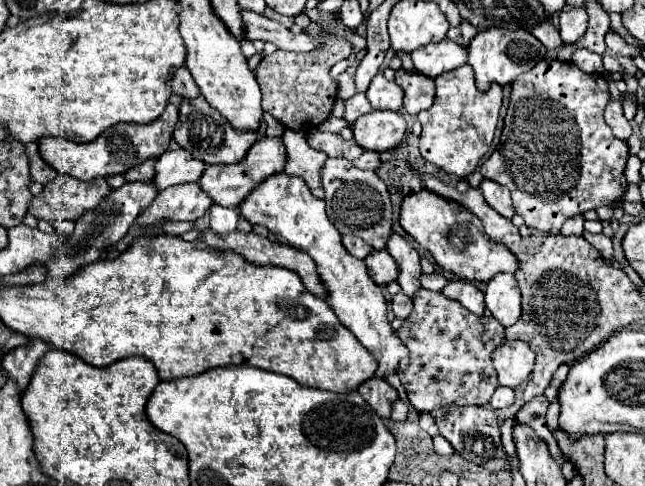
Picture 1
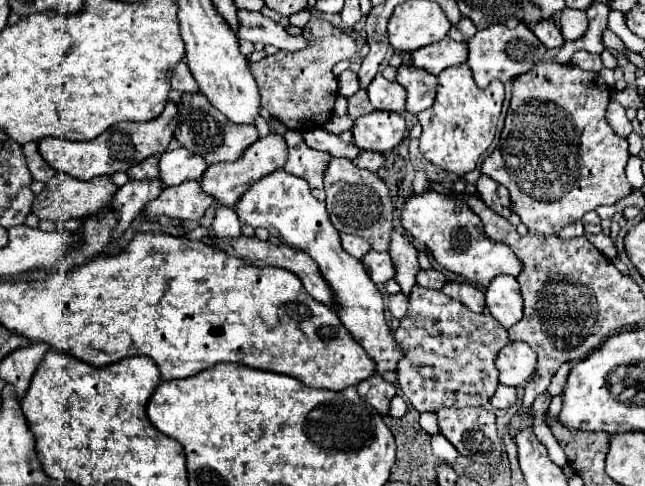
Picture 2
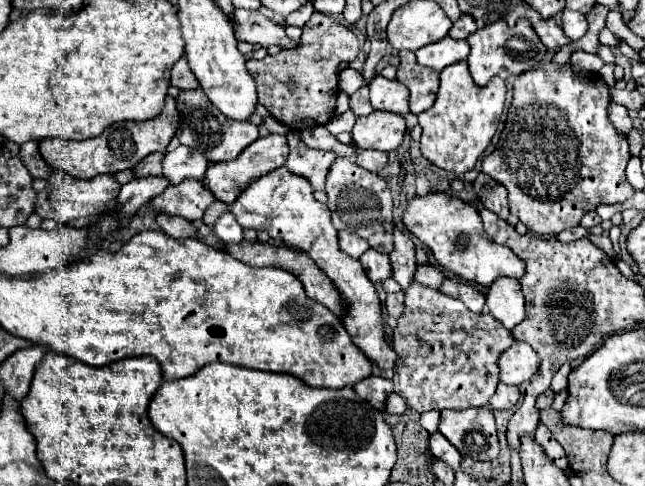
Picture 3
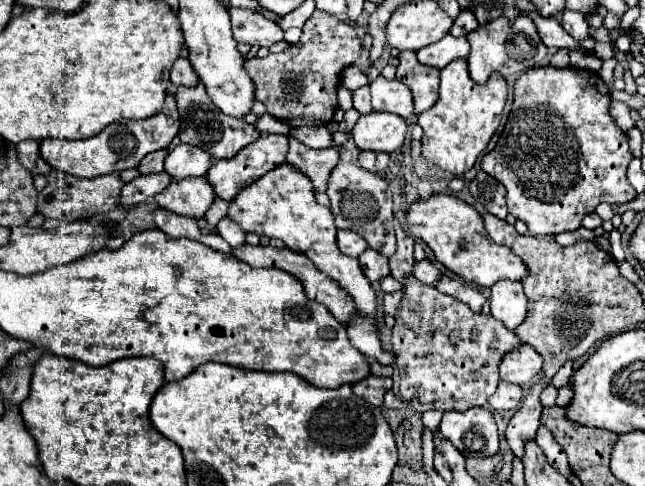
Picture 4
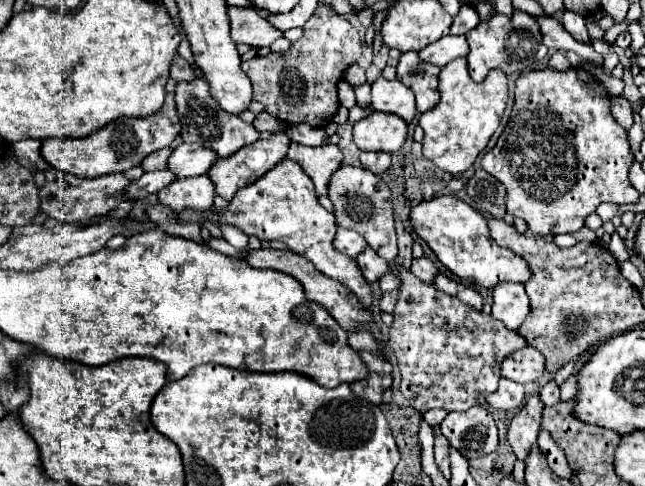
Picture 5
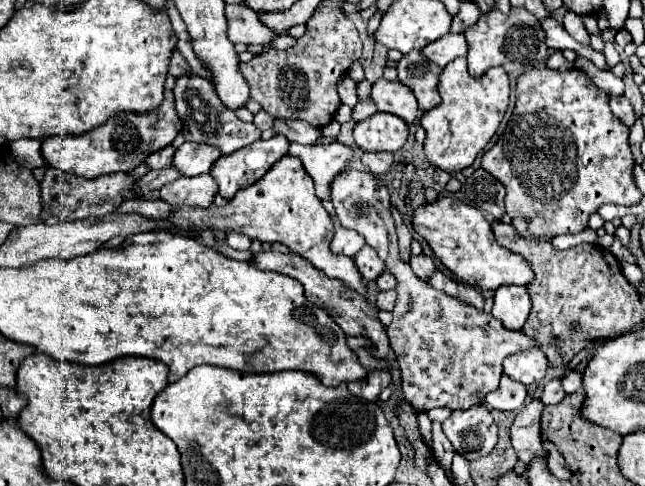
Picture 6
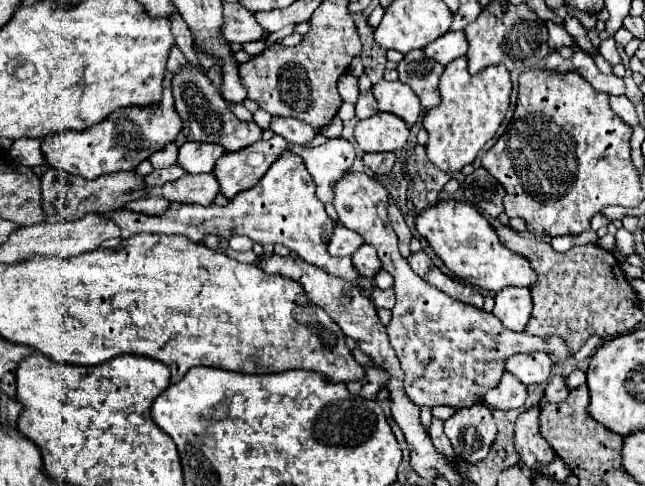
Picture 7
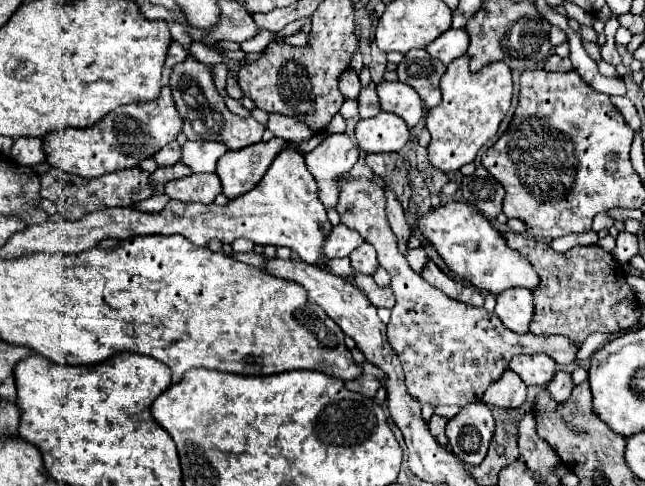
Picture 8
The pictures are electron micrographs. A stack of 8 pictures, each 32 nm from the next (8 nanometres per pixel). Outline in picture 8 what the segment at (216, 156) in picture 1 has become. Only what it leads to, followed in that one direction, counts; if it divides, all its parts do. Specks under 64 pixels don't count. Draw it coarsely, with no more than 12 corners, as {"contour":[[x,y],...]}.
{"contour":[[174,66],[172,96],[188,140],[228,150],[260,142],[266,128],[226,108],[210,66]]}

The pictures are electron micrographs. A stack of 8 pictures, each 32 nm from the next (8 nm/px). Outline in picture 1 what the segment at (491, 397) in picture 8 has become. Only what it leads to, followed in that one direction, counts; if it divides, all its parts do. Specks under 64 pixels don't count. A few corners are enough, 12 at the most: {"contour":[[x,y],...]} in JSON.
{"contour":[[498,388],[490,406],[494,410],[506,408],[514,402],[512,388]]}

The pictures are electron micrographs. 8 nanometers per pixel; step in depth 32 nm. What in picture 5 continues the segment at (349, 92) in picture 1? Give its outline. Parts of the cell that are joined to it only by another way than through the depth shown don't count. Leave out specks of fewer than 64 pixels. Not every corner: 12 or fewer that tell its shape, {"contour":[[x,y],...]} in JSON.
{"contour":[[352,64],[344,72],[344,80],[350,86],[360,86],[366,82],[364,70]]}

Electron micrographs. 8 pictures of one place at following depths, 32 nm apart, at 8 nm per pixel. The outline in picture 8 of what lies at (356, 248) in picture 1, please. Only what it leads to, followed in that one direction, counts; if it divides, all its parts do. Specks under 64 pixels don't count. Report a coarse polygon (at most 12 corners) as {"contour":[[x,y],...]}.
{"contour":[[344,224],[326,238],[328,258],[350,256],[364,240]]}

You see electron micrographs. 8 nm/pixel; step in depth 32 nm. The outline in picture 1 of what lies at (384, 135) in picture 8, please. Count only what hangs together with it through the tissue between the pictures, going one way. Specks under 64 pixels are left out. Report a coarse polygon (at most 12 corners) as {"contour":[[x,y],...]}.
{"contour":[[372,110],[354,124],[358,146],[394,148],[406,136],[400,112]]}

